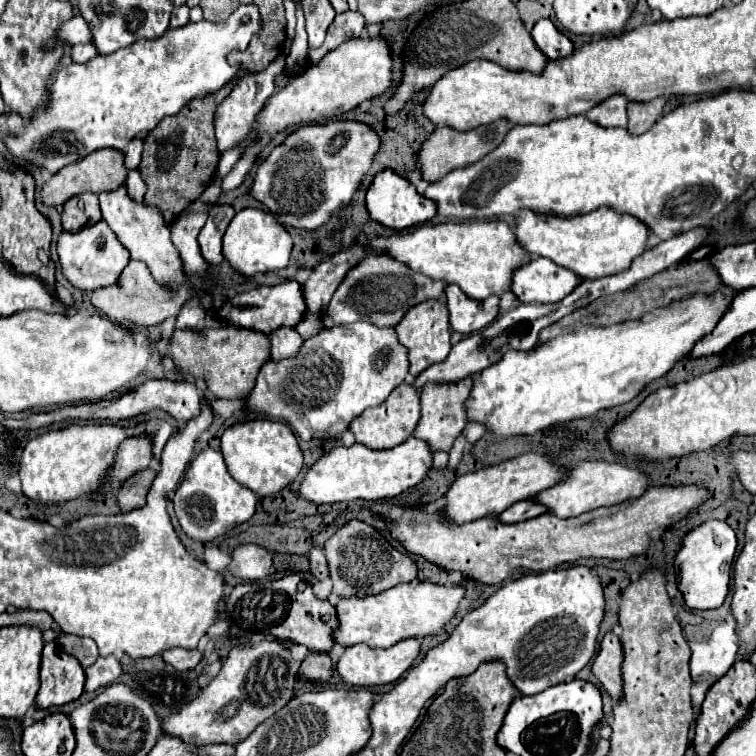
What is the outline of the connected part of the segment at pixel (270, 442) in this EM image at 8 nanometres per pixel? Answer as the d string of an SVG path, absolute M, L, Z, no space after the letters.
M248 419L230 425L222 435L220 447L230 475L260 495L272 495L296 479L302 469L302 451L292 429L270 419Z

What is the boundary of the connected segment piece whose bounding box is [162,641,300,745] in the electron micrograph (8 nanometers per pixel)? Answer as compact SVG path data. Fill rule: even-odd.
M260 641L254 645L232 647L218 677L200 691L200 697L184 705L178 713L166 717L162 729L164 733L176 735L190 745L208 745L208 743L236 745L244 741L264 719L274 715L278 709L282 709L292 699L290 693L292 693L298 669L300 669L300 661L292 659L290 649L282 647L278 641ZM268 653L272 653L274 657L284 657L284 661L288 661L288 681L284 681L284 689L280 689L280 697L276 697L272 705L252 705L252 701L248 701L248 693L244 693L244 677L248 677L248 669L252 669L252 665L256 665L256 661L260 661L260 657Z

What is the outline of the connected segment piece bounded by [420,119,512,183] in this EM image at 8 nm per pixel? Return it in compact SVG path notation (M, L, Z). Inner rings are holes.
M498 119L496 123L490 125L482 125L478 129L472 131L456 131L452 127L438 127L422 145L420 149L420 163L422 163L422 177L426 181L438 181L440 177L444 177L444 173L450 173L458 167L468 167L476 161L480 161L484 155L488 155L492 149L496 149L502 139L506 137L508 129L512 127L512 123L508 119Z

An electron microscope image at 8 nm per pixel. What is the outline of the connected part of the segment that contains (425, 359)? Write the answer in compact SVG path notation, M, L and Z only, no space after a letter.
M430 299L424 303L414 305L402 321L396 325L396 333L402 345L408 347L408 359L410 359L410 373L416 377L428 365L444 361L448 357L452 343L450 343L450 325L448 325L448 309L444 305L444 299Z

